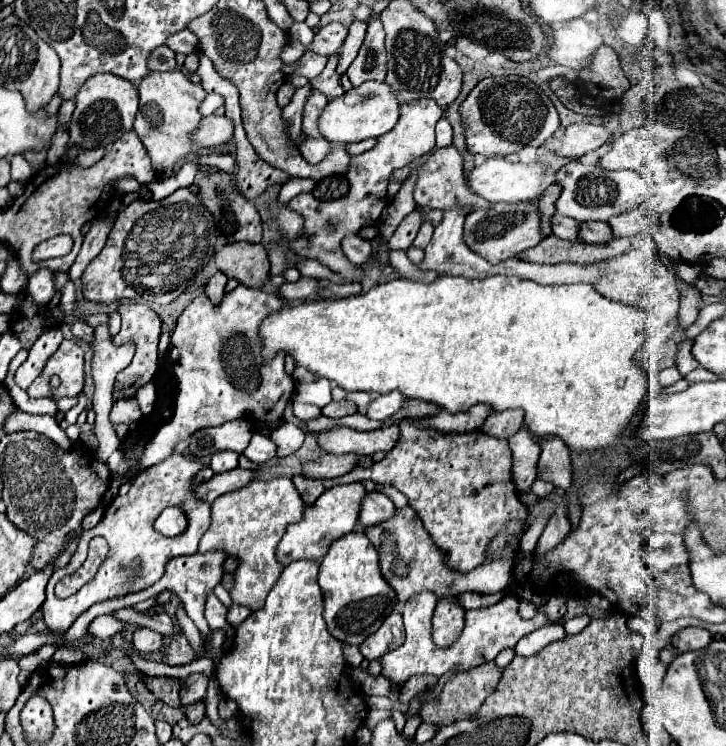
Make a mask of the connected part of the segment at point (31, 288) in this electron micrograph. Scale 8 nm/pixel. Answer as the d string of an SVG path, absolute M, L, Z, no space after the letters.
M41 269L33 277L29 277L27 295L33 299L33 303L47 305L53 299L53 273L47 269Z

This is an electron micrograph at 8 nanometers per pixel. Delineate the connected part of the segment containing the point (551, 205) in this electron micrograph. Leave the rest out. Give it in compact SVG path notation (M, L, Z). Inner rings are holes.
M551 184L545 191L543 197L539 201L539 211L541 213L541 230L543 239L545 239L552 232L550 219L555 213L555 202L561 193L561 186L559 184Z

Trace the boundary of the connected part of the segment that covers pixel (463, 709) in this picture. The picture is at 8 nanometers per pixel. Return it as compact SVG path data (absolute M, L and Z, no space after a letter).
M485 663L485 665L479 665L479 667L473 667L465 673L459 673L455 675L451 681L445 683L441 695L437 699L431 699L431 701L425 701L419 709L419 717L423 723L431 723L431 725L437 725L437 727L445 727L445 725L451 725L455 721L461 721L461 719L469 719L473 715L479 713L481 705L485 703L485 699L495 693L499 681L503 677L503 669L497 667L495 663Z

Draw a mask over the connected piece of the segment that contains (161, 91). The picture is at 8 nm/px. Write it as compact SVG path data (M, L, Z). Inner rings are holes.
M167 71L167 73L153 73L145 77L139 85L139 113L135 119L135 133L143 141L153 169L155 169L155 179L163 181L179 173L179 169L195 159L201 157L203 147L193 143L191 135L197 131L201 123L201 113L199 105L205 99L205 89L197 83L191 83L187 75L181 71Z

